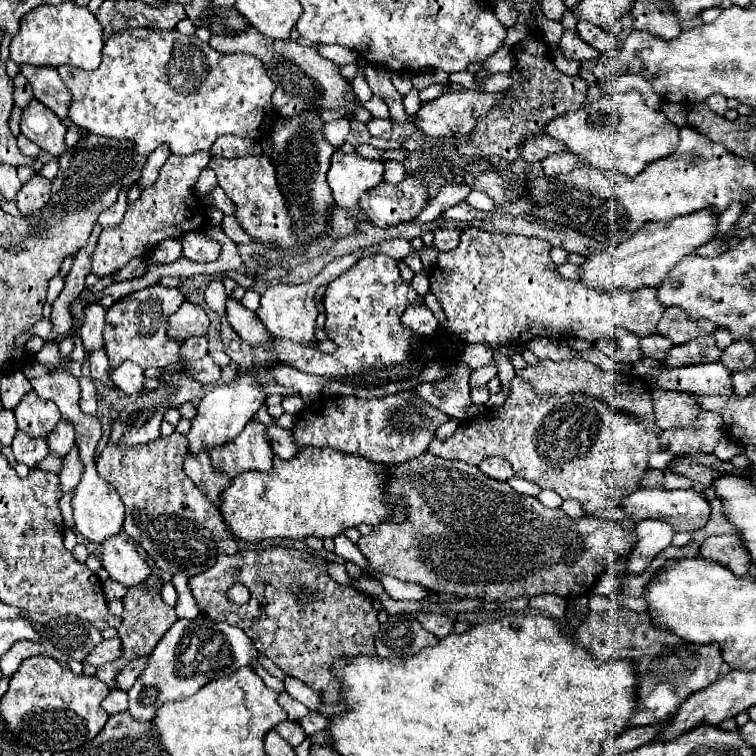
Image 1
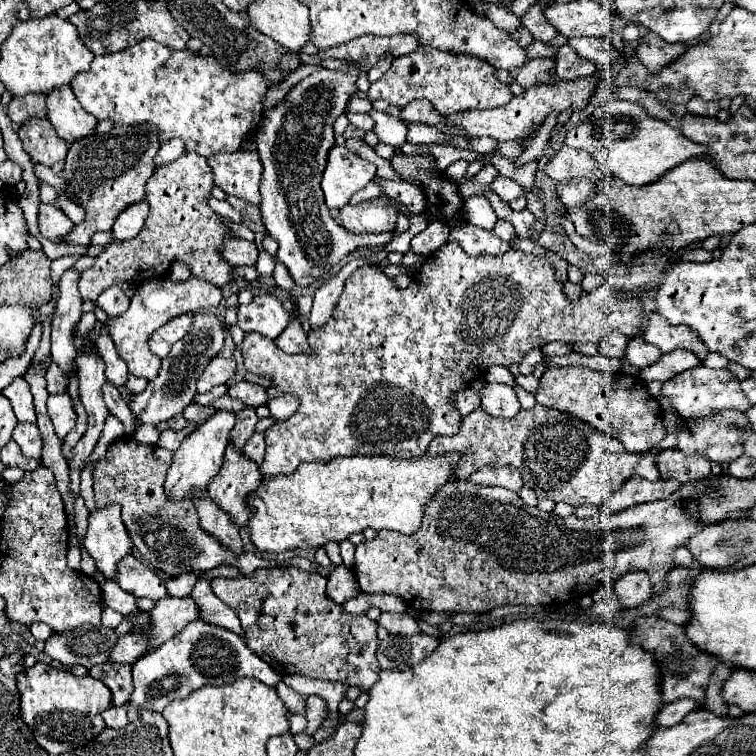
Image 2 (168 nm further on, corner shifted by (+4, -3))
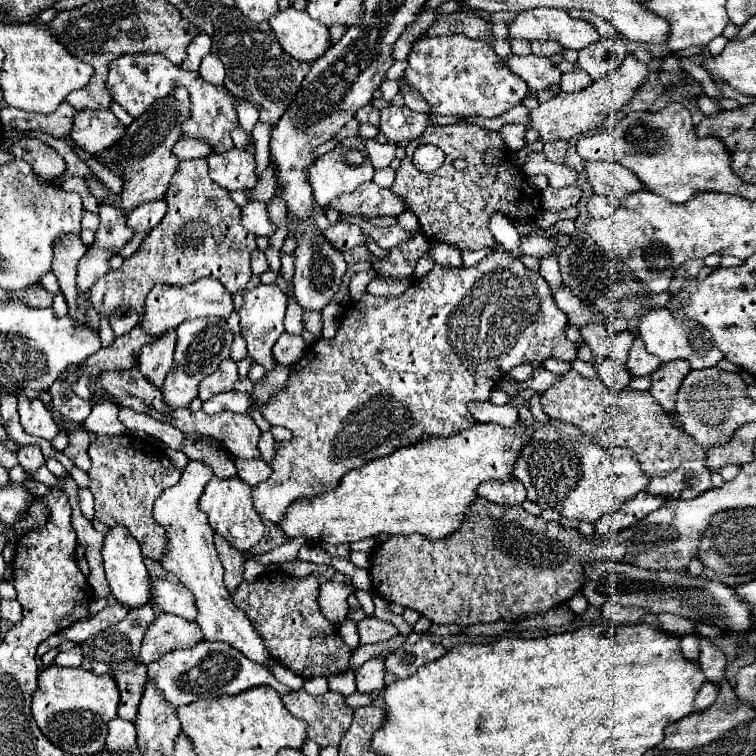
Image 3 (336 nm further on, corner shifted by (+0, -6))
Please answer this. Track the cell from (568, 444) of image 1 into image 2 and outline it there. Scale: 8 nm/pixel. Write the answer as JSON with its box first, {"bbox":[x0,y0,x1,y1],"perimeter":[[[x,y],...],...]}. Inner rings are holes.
{"bbox":[426,405,660,507],"perimeter":[[[542,405],[528,411],[520,409],[512,419],[496,419],[476,409],[462,421],[458,435],[432,439],[426,453],[432,457],[458,455],[460,461],[454,467],[458,479],[468,479],[486,465],[512,465],[520,471],[524,485],[536,491],[538,499],[564,501],[574,507],[606,503],[634,475],[650,481],[660,477],[650,453],[630,453],[618,439],[604,435],[586,421]]]}

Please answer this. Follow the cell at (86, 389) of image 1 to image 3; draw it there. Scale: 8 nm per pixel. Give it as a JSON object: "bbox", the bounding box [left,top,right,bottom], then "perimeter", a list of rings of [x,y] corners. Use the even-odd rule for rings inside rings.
{"bbox":[64,432,90,472],"perimeter":[[[70,432],[68,434],[70,438],[70,444],[68,448],[64,450],[64,454],[74,462],[74,466],[78,466],[80,470],[88,472],[90,468],[90,458],[88,458],[88,434],[86,432]]]}

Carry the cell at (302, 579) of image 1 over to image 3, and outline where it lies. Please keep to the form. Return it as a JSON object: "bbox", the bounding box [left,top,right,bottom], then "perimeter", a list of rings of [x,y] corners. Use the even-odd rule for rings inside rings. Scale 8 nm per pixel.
{"bbox":[232,572,352,676],"perimeter":[[[264,572],[254,582],[242,582],[232,594],[232,602],[246,614],[254,630],[262,636],[270,656],[292,670],[296,676],[332,676],[348,670],[352,650],[342,642],[334,624],[330,624],[318,608],[316,576],[294,578],[286,572]]]}

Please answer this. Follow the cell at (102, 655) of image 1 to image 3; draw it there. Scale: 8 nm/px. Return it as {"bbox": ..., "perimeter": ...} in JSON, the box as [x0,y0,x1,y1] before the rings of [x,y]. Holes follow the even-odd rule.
{"bbox":[140,614,202,664],"perimeter":[[[160,614],[148,628],[148,634],[144,636],[142,650],[140,650],[140,662],[148,664],[156,658],[162,658],[170,650],[180,648],[192,648],[196,642],[202,642],[202,630],[200,626],[194,626],[194,622],[186,622],[180,616],[174,614]]]}

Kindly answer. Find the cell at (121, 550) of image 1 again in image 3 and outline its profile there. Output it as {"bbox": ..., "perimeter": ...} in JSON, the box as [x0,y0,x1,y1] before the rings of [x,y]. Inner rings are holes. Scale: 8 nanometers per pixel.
{"bbox":[150,578,198,622],"perimeter":[[[152,578],[150,584],[152,584],[152,596],[164,612],[186,618],[188,622],[196,620],[198,614],[196,598],[192,592],[188,592],[184,584],[170,582],[164,578]]]}

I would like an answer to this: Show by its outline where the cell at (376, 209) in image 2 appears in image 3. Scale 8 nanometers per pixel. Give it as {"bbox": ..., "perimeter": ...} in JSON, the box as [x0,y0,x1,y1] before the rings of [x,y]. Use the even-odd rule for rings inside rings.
{"bbox":[322,220,366,252],"perimeter":[[[340,220],[338,224],[334,224],[334,226],[330,226],[328,230],[324,230],[322,234],[324,234],[324,238],[326,238],[328,242],[332,242],[332,246],[336,246],[336,250],[340,250],[340,252],[350,250],[350,248],[360,246],[360,244],[366,242],[366,238],[364,238],[364,234],[360,232],[358,226],[348,224],[348,222],[342,222],[342,220]]]}

